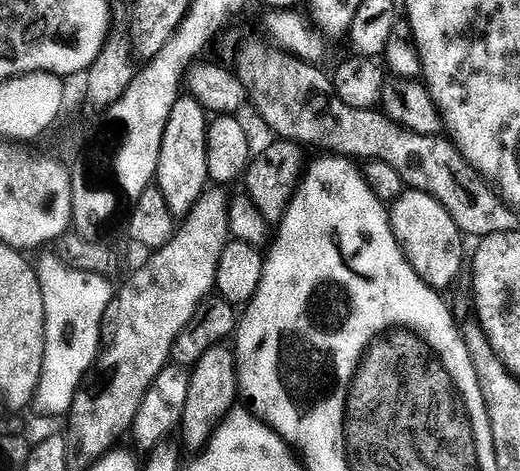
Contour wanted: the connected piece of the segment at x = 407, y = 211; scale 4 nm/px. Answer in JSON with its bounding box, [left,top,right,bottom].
[389,189,466,293]

